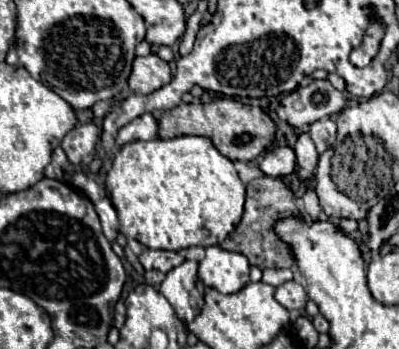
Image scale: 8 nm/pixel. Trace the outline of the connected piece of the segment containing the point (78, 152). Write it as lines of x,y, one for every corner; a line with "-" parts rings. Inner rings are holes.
93,123
77,125
65,135
65,139
61,141
61,147
71,165
81,165
83,159
93,155
97,139
99,139
99,129

